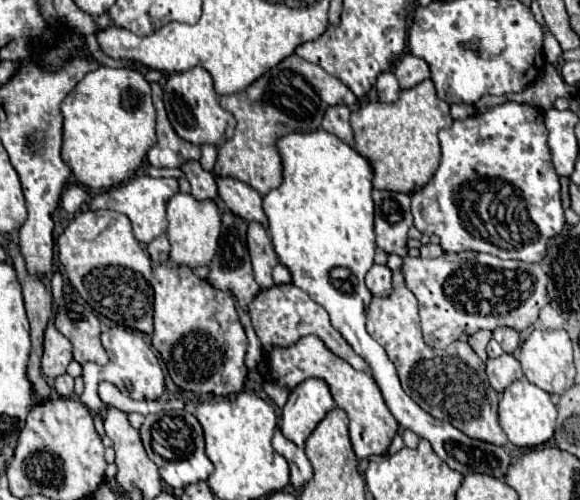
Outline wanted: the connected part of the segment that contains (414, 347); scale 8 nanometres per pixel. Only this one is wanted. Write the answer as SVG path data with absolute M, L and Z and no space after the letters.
M394 271L392 293L388 297L374 297L368 307L368 333L386 349L388 359L394 363L402 389L412 397L426 413L440 421L452 421L456 429L478 441L494 445L508 445L506 433L498 421L498 395L488 385L482 359L472 351L468 343L456 341L446 349L430 349L422 341L418 303L410 289L404 285L402 271Z

